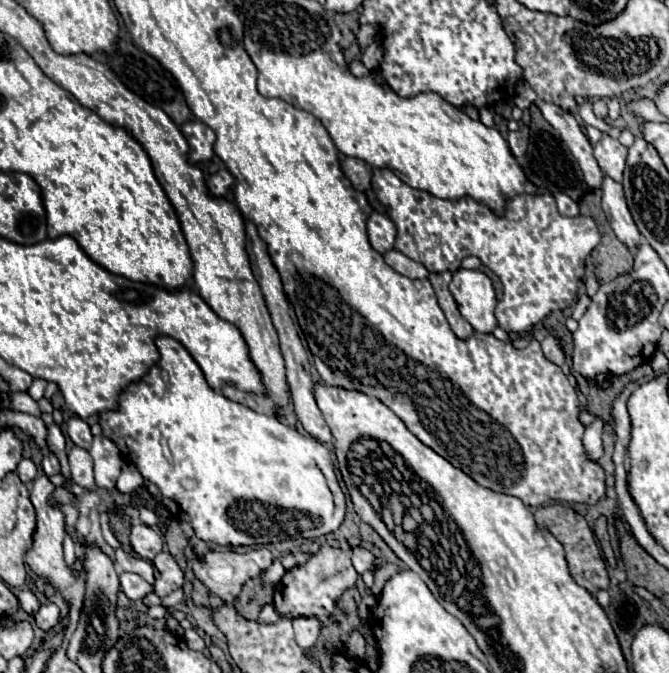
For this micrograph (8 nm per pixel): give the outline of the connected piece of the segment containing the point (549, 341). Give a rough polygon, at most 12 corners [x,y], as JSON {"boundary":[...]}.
{"boundary":[[556,332],[540,342],[546,360],[562,366],[564,354],[560,350]]}

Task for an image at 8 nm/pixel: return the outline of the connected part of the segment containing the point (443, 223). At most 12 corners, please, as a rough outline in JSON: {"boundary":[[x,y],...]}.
{"boundary":[[372,170],[394,250],[430,272],[478,256],[504,284],[498,326],[574,304],[600,242],[550,194],[506,214]]}

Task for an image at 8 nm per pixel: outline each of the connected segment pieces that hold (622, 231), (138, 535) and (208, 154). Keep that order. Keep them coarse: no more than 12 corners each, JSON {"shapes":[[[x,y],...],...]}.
{"shapes":[[[604,178],[602,210],[620,242],[644,242],[628,212],[622,184]],[[146,524],[132,526],[134,550],[152,560],[162,552],[162,538]],[[200,120],[180,126],[188,140],[188,162],[214,156],[216,134]]]}

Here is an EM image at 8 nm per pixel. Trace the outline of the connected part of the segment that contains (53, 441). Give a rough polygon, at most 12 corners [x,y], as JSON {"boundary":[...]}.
{"boundary":[[42,413],[48,426],[49,449],[63,464],[67,460],[65,437],[51,414]]}

